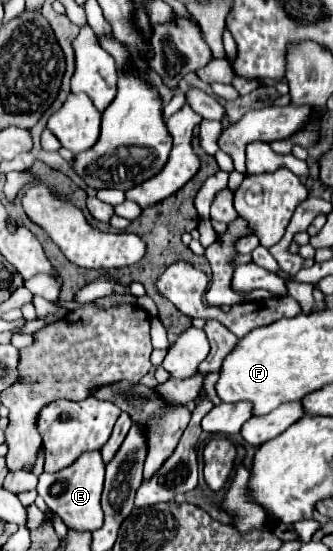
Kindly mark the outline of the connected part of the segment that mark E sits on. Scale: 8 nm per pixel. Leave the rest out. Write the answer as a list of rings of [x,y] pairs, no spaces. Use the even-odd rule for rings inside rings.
[[[99,451],[83,453],[73,467],[65,467],[59,473],[41,473],[37,493],[45,499],[47,507],[61,517],[61,521],[73,531],[97,531],[103,525],[101,491],[103,491],[105,463]]]

